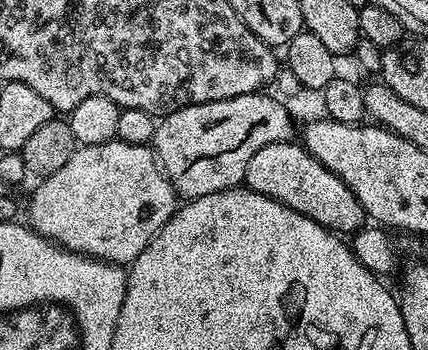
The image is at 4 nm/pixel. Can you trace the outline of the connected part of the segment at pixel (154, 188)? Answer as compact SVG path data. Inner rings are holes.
M113 138L100 145L79 146L68 157L64 169L45 176L30 199L30 219L33 230L39 231L45 239L58 243L81 255L92 259L102 259L106 263L129 265L160 233L164 224L174 216L180 200L174 187L166 179L158 165L158 157L150 145L128 145Z

